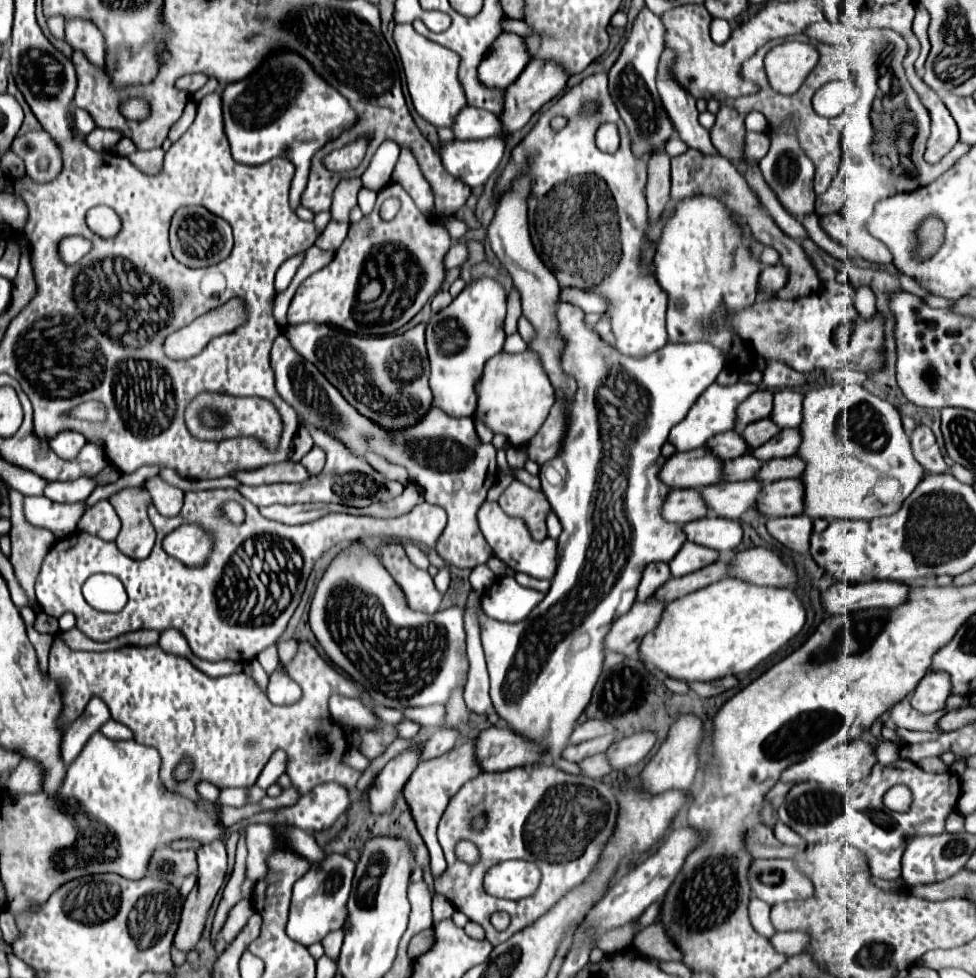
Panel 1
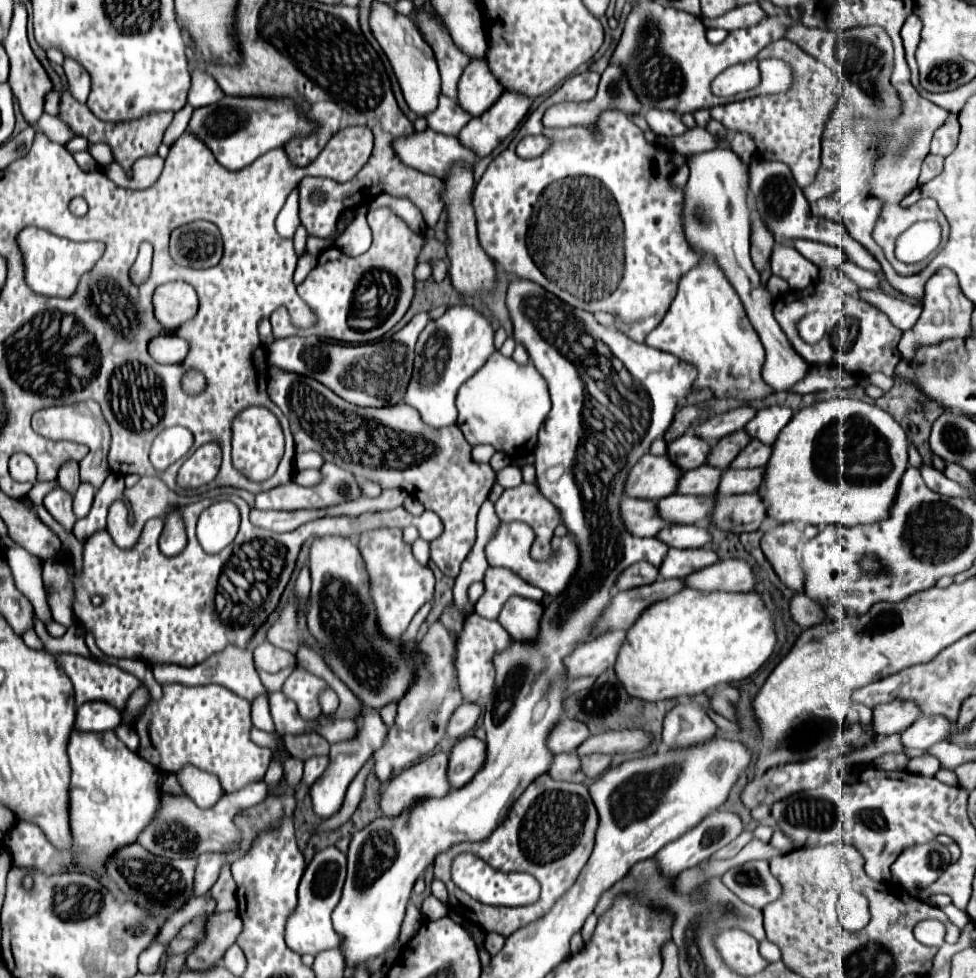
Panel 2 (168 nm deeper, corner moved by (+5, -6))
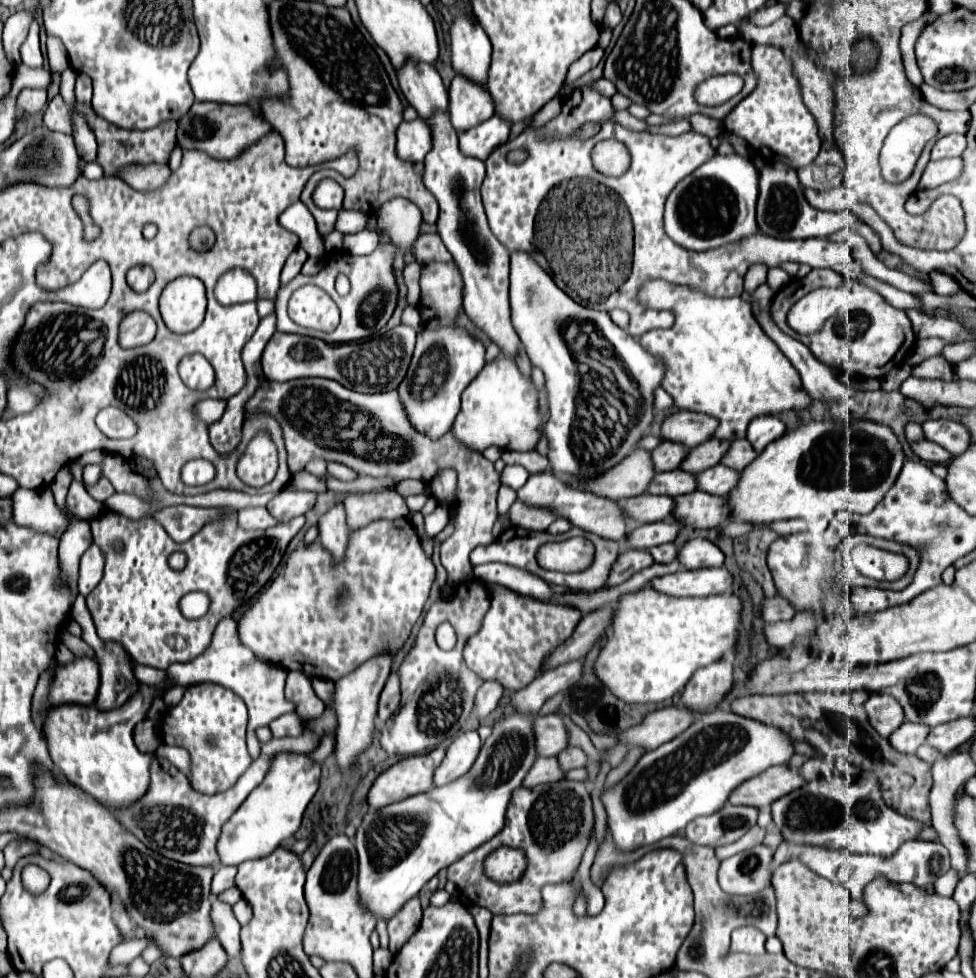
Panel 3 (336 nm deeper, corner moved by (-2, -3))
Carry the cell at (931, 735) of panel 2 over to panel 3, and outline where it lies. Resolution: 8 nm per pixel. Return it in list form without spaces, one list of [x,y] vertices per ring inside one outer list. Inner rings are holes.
[[[904,722],[904,724],[900,724],[900,726],[888,736],[888,742],[890,742],[892,748],[898,750],[898,752],[916,754],[916,750],[924,744],[928,732],[930,732],[930,728],[924,726],[924,724]]]

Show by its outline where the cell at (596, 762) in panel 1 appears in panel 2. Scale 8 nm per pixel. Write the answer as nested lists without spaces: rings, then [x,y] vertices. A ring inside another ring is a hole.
[[[561,753],[555,755],[549,775],[555,781],[573,781],[573,783],[585,783],[585,773],[581,773],[581,761],[575,753]]]

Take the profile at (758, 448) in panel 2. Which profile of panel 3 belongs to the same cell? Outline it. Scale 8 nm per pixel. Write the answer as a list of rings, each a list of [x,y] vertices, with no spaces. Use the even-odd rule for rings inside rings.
[[[734,440],[728,448],[728,454],[720,460],[720,464],[732,468],[732,470],[744,470],[758,454],[752,450],[748,440]]]

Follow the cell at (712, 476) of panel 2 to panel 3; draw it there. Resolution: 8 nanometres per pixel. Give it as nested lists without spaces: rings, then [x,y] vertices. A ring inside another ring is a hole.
[[[670,470],[670,472],[658,472],[652,480],[652,486],[648,486],[648,494],[668,494],[668,496],[682,496],[696,490],[696,478],[690,472],[684,470]]]

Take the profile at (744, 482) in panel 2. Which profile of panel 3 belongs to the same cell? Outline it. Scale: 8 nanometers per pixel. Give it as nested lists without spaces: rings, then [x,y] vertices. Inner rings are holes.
[[[716,464],[716,466],[696,474],[696,482],[700,482],[700,490],[704,490],[708,494],[726,496],[736,486],[738,476],[740,476],[738,470],[732,470],[732,468],[726,468],[722,464]]]

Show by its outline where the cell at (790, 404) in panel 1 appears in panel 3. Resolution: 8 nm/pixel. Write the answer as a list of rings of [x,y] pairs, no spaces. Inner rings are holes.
[[[760,416],[750,422],[746,440],[752,442],[754,450],[760,454],[770,442],[780,438],[784,432],[786,432],[786,426],[778,416]]]

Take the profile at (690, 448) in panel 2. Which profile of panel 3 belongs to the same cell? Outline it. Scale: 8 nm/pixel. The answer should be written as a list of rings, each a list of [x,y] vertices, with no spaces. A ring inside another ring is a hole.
[[[660,442],[650,454],[652,454],[652,464],[656,466],[658,472],[664,470],[676,470],[680,466],[680,462],[684,460],[688,450],[684,450],[682,444],[676,442]]]

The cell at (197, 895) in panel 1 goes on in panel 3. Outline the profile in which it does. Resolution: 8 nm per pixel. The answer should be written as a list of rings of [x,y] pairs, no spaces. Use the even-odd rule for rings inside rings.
[[[280,752],[270,760],[268,774],[264,782],[252,790],[252,794],[242,802],[242,806],[234,812],[234,816],[222,826],[222,834],[218,840],[218,856],[222,864],[234,864],[246,860],[256,860],[272,854],[276,846],[288,842],[302,822],[302,814],[318,790],[322,764],[314,762],[308,754]]]

